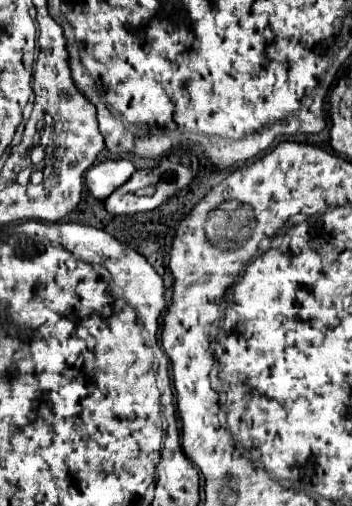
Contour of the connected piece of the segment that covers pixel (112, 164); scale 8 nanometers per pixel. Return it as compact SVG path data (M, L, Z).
M107 159L87 171L85 183L93 197L105 199L123 183L127 183L133 173L135 165L131 159Z

